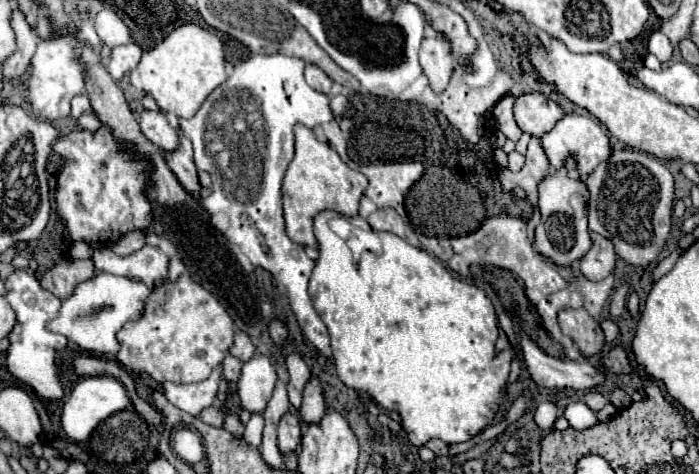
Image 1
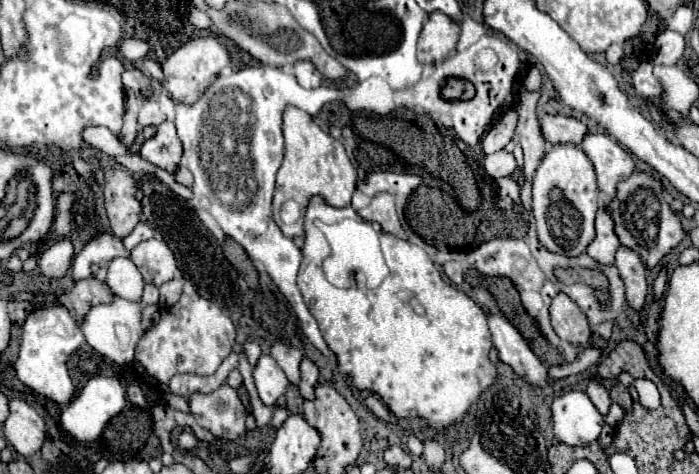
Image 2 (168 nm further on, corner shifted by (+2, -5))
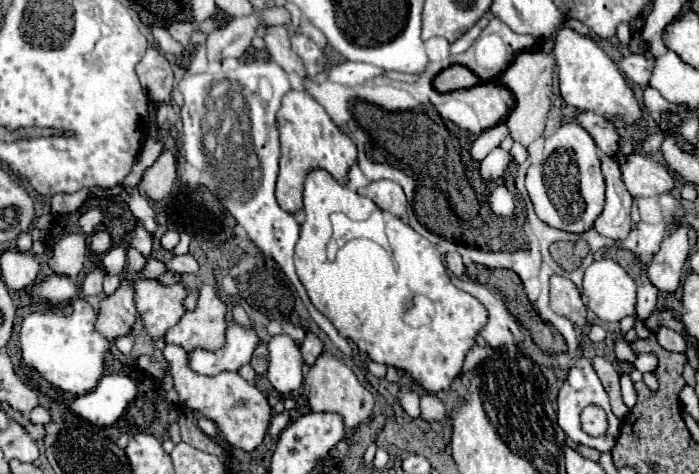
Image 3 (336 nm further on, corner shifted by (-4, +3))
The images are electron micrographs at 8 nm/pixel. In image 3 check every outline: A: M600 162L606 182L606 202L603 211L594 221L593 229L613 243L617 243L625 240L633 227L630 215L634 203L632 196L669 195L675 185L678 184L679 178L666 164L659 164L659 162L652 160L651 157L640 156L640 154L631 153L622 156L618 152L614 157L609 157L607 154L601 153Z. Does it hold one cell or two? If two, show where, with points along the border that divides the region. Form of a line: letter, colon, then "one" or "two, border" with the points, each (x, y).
A: two, border (614, 157), (620, 168), (624, 186), (631, 196)

